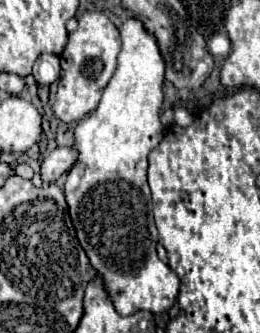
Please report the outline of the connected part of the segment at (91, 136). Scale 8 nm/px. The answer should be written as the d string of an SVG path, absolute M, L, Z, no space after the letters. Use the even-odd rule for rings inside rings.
M128 18L120 26L122 50L118 54L118 68L102 92L98 108L82 118L74 128L74 148L78 150L76 164L66 172L64 196L68 202L68 212L76 230L76 238L84 248L90 264L98 272L104 290L108 292L114 308L120 316L130 316L138 310L148 310L152 314L166 312L178 296L180 280L178 276L158 258L156 244L158 232L152 216L150 186L146 180L148 154L164 138L164 124L160 122L160 106L164 100L164 60L158 52L156 40L146 32L144 24L136 18Z

